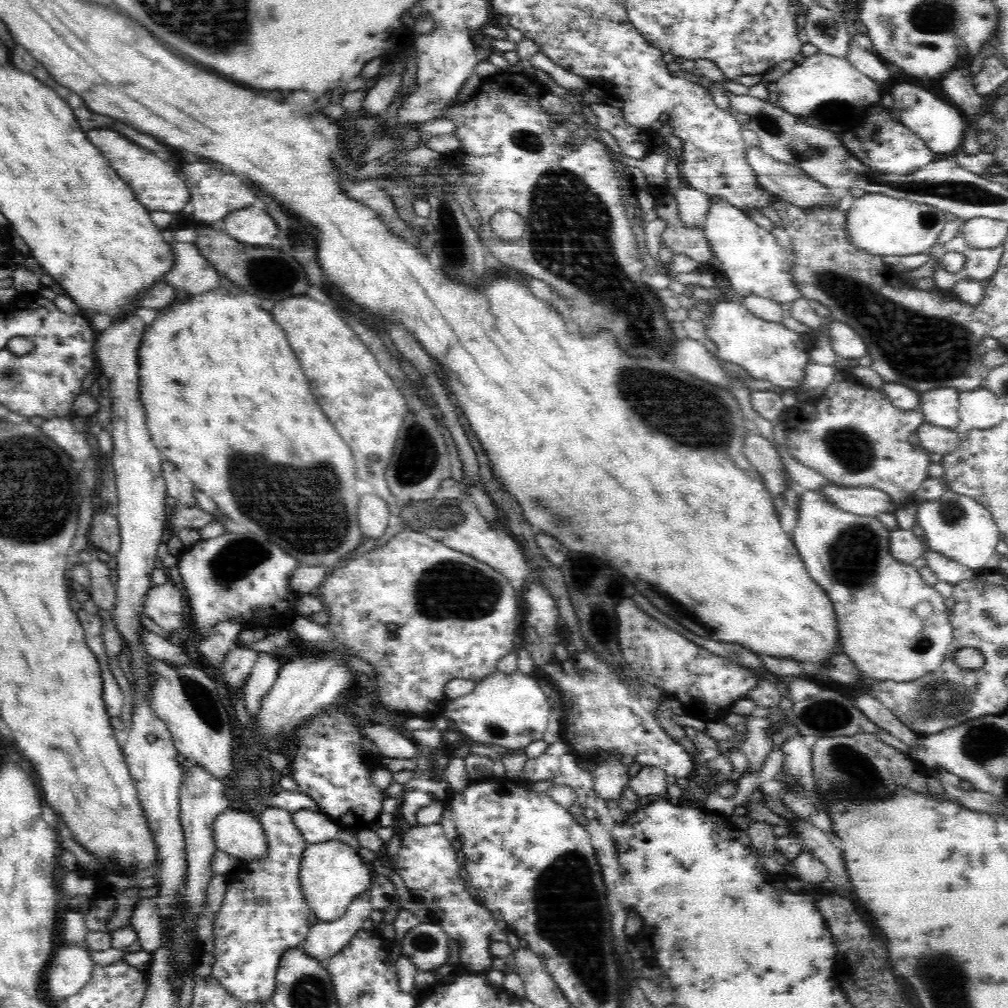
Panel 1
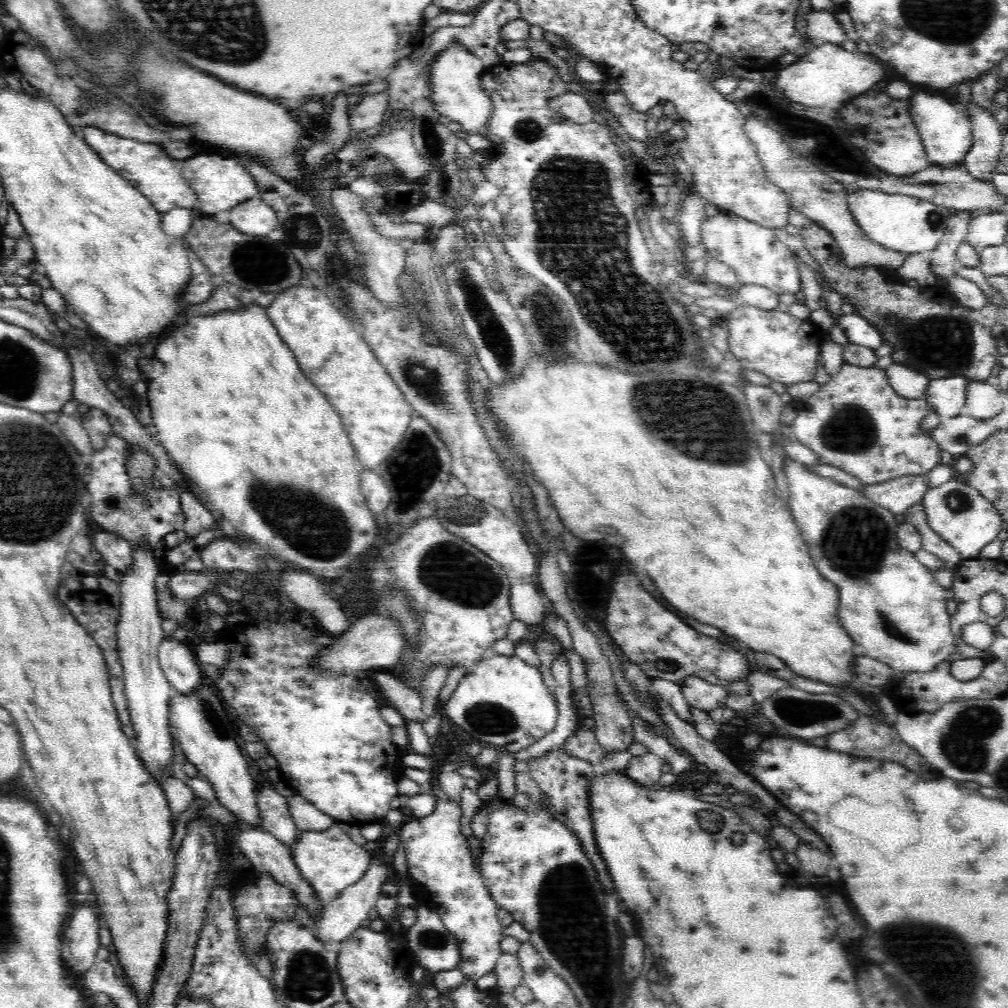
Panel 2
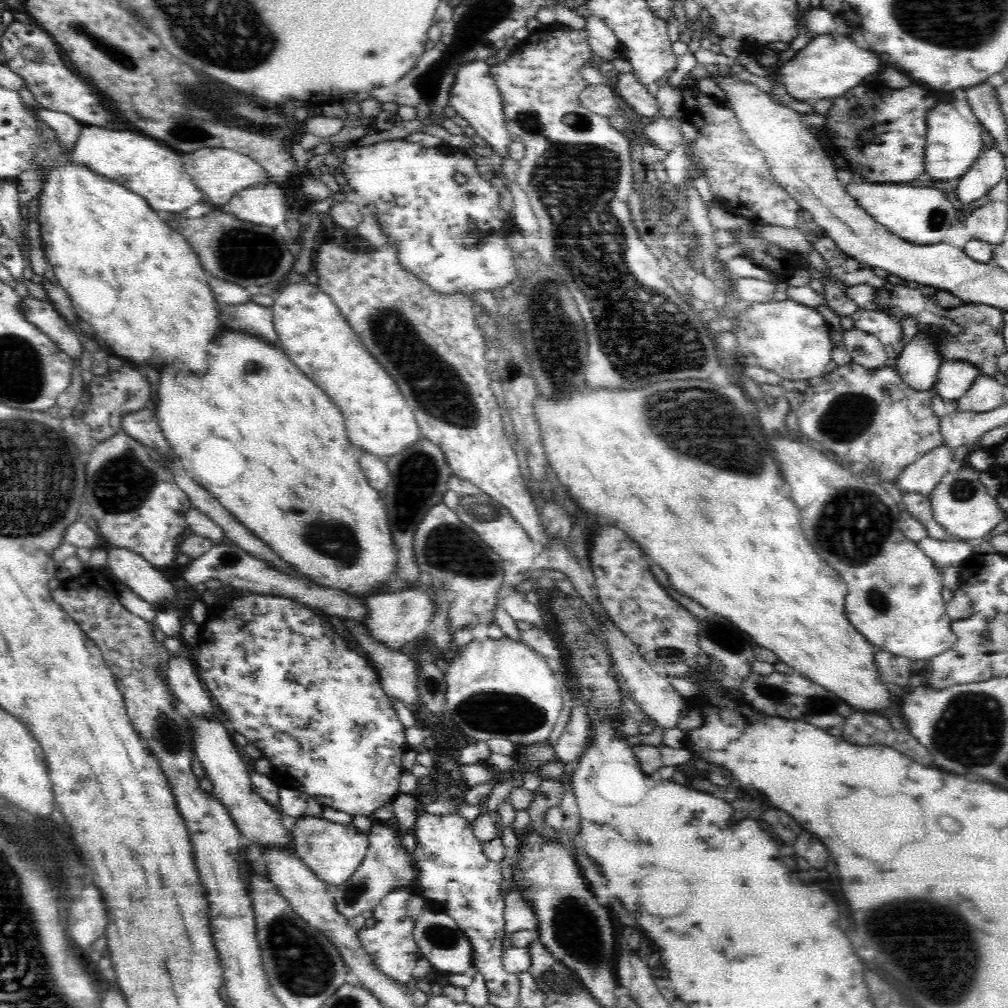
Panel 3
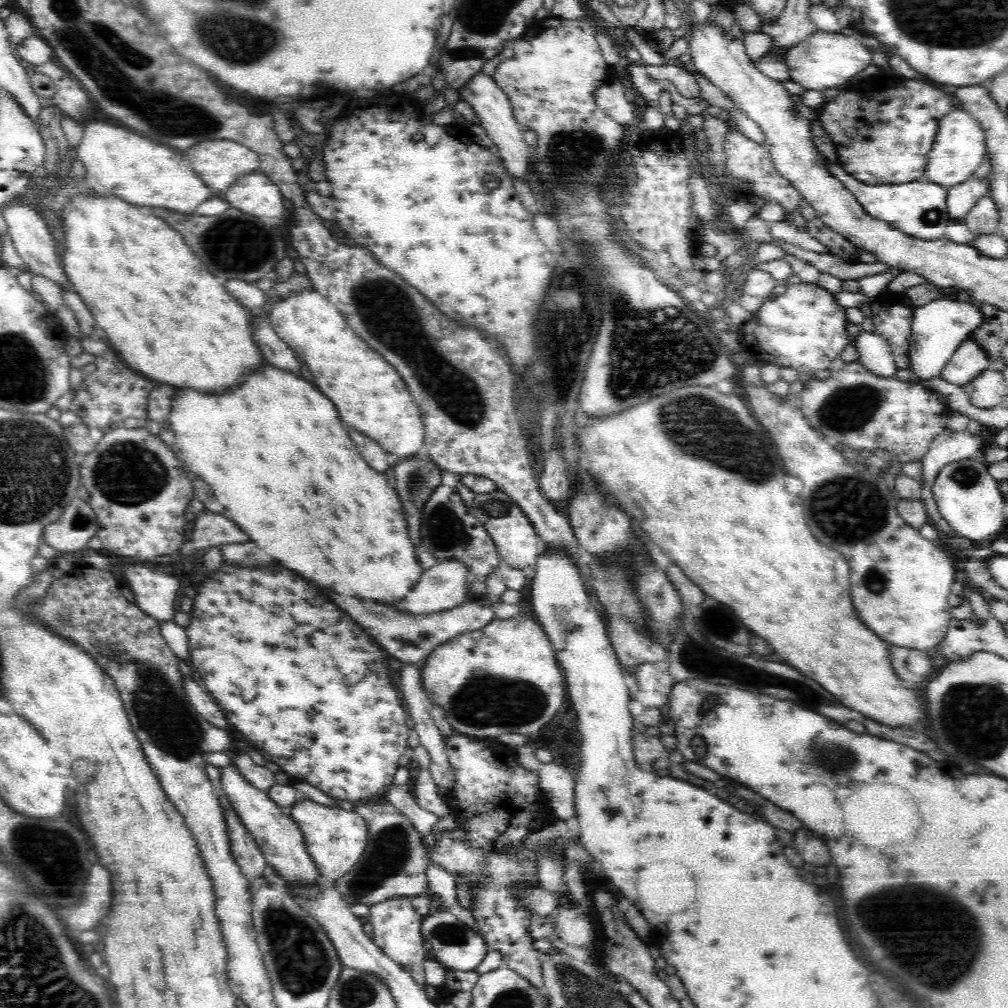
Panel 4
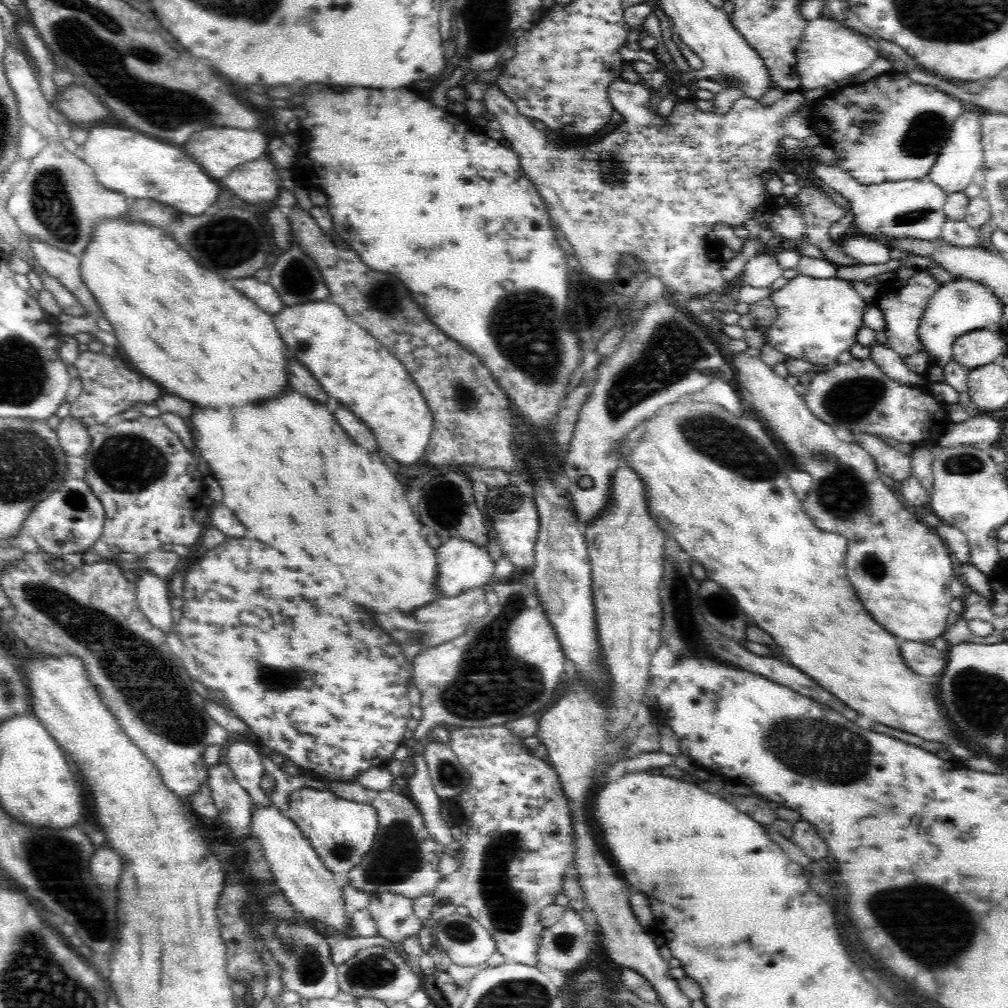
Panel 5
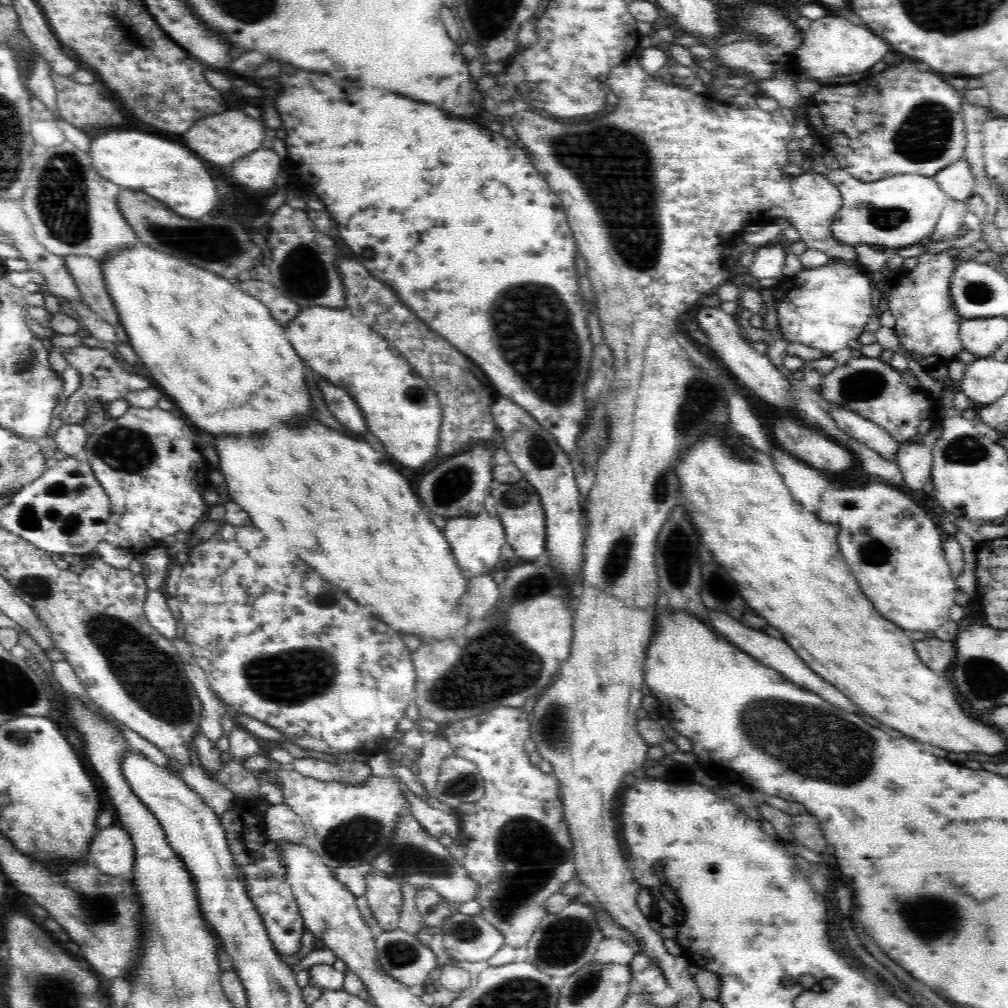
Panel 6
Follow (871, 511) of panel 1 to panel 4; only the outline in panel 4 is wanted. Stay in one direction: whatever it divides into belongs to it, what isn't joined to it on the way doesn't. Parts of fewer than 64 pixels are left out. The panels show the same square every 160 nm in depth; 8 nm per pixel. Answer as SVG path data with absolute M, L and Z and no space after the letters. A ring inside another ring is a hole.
M948 428L938 434L930 444L928 452L921 458L922 480L921 500L926 506L926 513L930 522L936 526L941 534L958 535L942 518L932 492L932 484L936 476L948 462L956 462L961 458L970 458L987 447L981 435L972 435L968 430L954 432Z

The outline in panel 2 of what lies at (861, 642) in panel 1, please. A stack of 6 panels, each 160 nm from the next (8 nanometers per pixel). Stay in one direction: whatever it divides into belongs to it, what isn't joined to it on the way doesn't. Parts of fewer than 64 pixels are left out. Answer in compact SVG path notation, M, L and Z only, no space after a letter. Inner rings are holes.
M788 460L786 466L783 466L782 472L785 474L784 484L790 484L790 498L789 506L792 508L792 516L795 522L798 523L801 535L804 538L804 542L808 547L812 560L816 564L816 568L824 574L824 578L828 578L830 582L836 582L838 590L840 590L840 610L838 610L838 618L840 618L840 624L848 630L848 634L852 634L852 640L864 648L864 654L887 664L894 672L901 675L909 672L924 672L934 670L940 663L948 660L952 653L956 650L956 634L952 632L950 628L950 615L946 611L946 596L944 595L945 588L936 583L933 572L924 566L915 557L915 553L909 550L902 550L897 543L896 531L898 530L899 523L894 518L894 513L890 510L884 509L874 503L870 498L867 498L866 494L863 494L862 490L858 490L850 486L842 486L842 484L836 484L832 480L828 480L828 477L820 478L820 476L814 476L812 472L808 472L800 462L792 462Z

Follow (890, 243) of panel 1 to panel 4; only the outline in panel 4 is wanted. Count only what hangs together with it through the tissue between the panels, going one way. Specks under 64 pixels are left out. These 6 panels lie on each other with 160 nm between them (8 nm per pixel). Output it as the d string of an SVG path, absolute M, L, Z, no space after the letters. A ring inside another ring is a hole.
M828 162L828 172L836 177L856 200L868 216L880 219L889 224L890 227L900 230L913 238L921 240L937 240L945 237L946 227L951 222L948 212L946 198L948 188L936 182L906 182L906 184L876 184L863 183L848 174L839 163Z

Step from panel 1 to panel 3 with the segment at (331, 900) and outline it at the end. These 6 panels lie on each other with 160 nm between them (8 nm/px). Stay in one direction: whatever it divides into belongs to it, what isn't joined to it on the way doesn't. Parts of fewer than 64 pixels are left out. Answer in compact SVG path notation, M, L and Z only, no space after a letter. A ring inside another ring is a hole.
M300 816L296 821L292 835L292 853L308 865L322 881L331 885L342 884L358 870L368 851L369 839L353 823L342 825L322 816Z

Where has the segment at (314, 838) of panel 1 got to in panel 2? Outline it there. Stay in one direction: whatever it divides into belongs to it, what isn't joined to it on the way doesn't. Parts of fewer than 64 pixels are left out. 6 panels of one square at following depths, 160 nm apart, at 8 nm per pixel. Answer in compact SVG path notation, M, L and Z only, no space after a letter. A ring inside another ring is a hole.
M300 794L288 798L288 808L300 832L306 830L328 830L336 824L333 817L318 810L312 802L308 802Z

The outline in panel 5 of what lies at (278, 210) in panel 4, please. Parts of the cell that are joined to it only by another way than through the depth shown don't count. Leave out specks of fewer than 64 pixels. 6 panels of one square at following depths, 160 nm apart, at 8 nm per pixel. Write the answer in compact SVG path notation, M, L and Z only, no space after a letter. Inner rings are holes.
M267 157L252 159L236 166L220 182L224 182L236 198L248 204L274 200L280 192L276 164Z

